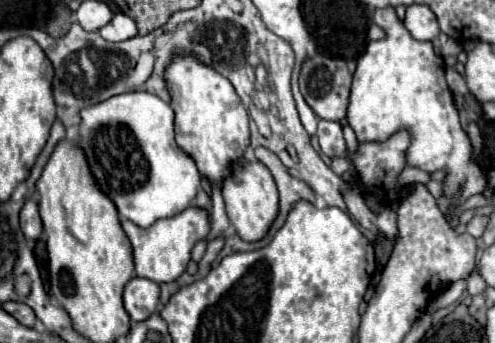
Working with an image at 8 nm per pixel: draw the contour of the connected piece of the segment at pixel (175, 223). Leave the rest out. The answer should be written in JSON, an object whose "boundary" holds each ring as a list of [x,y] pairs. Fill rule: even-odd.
{"boundary":[[[187,207],[183,213],[169,219],[159,219],[147,229],[141,229],[129,221],[121,221],[121,227],[133,245],[133,263],[137,277],[145,277],[155,283],[167,283],[175,281],[187,269],[187,255],[191,255],[193,245],[199,239],[205,239],[209,233],[209,217],[205,209]]]}

